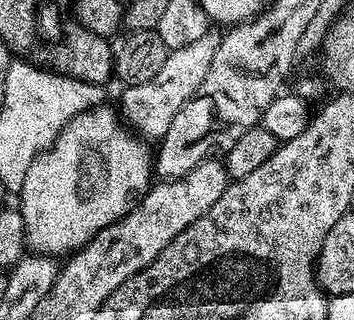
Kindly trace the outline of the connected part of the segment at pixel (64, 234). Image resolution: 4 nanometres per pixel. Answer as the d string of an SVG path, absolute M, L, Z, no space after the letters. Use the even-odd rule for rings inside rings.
M95 106L77 115L59 133L55 143L36 156L26 173L25 184L17 192L17 209L23 214L27 244L34 253L48 256L74 254L86 242L93 240L93 236L124 218L136 201L151 189L153 154L147 151L148 143L132 133L121 121L120 115L116 111L115 115L109 106Z

